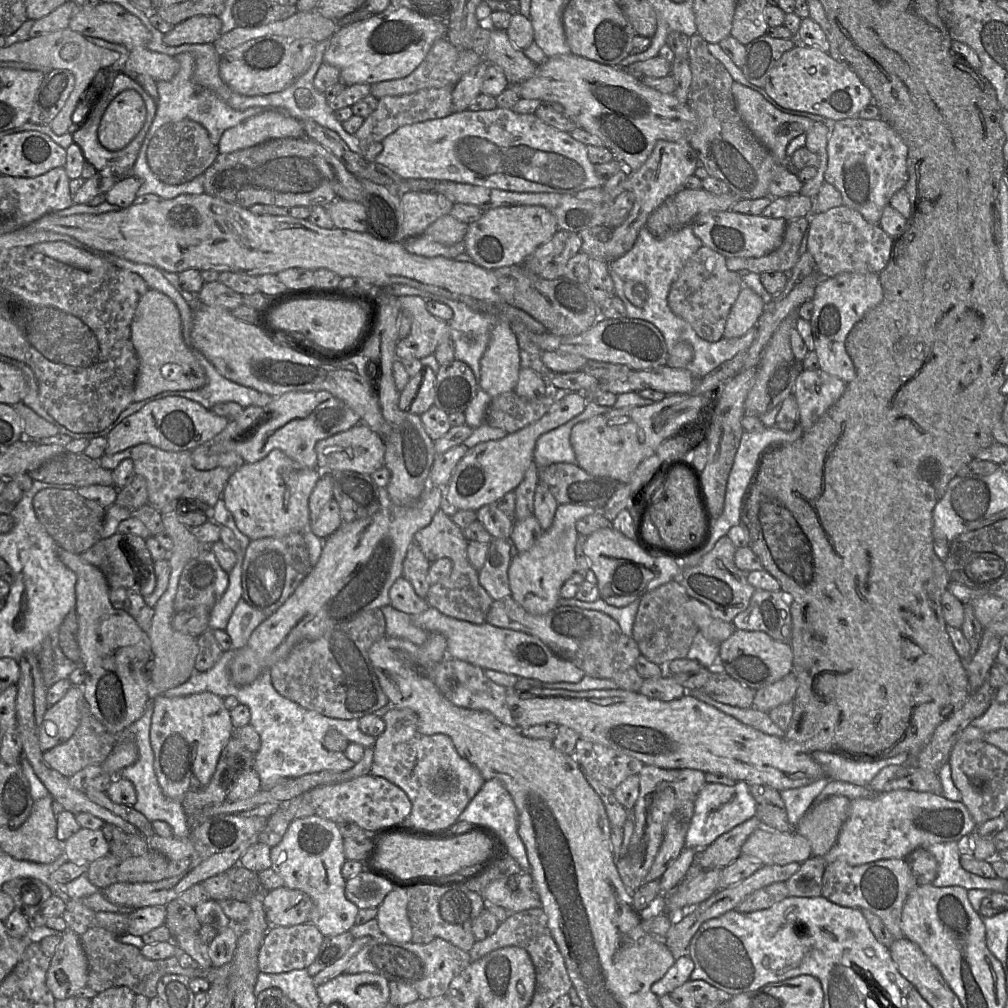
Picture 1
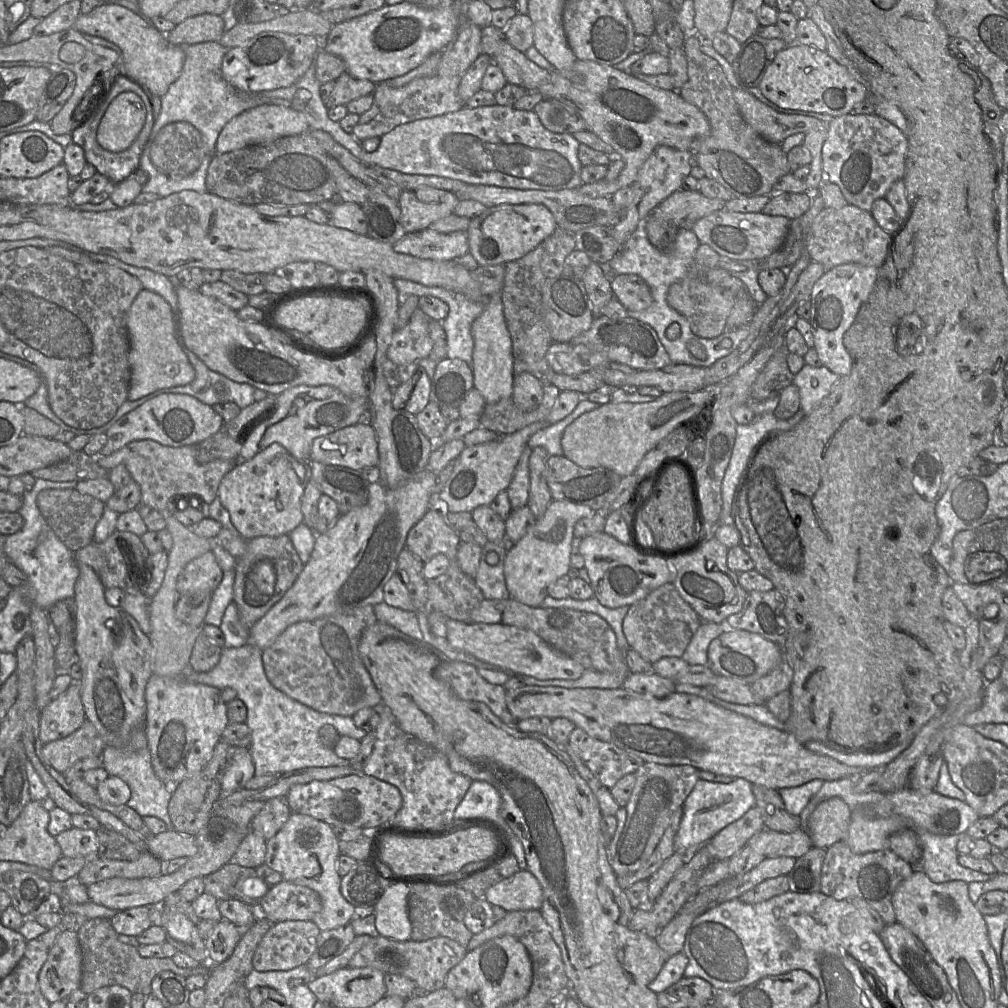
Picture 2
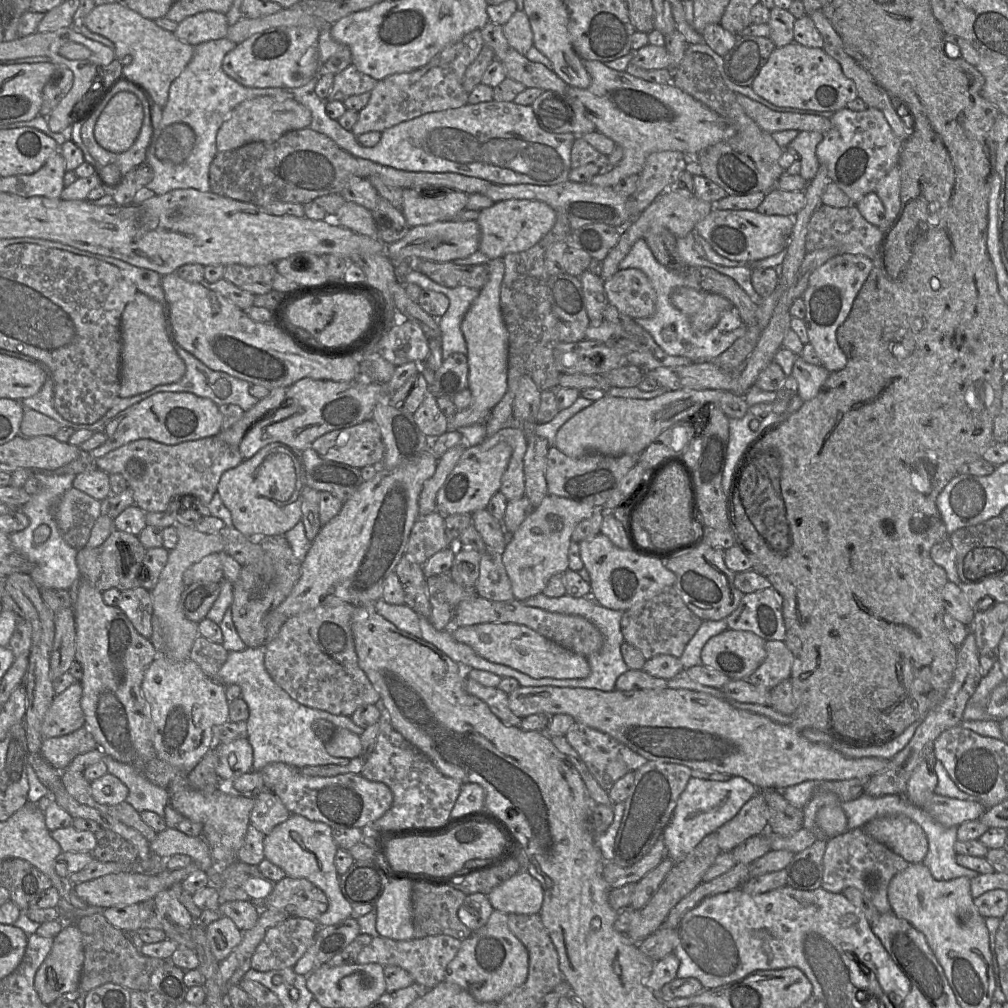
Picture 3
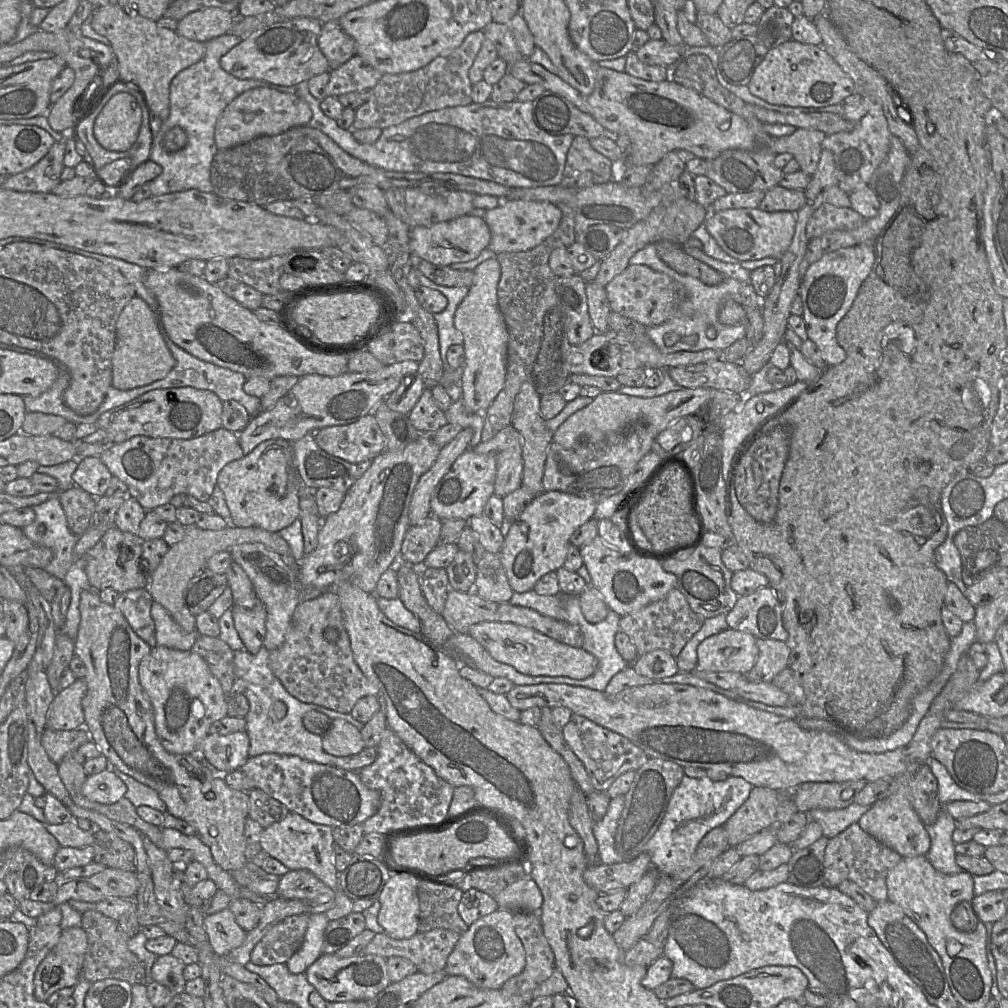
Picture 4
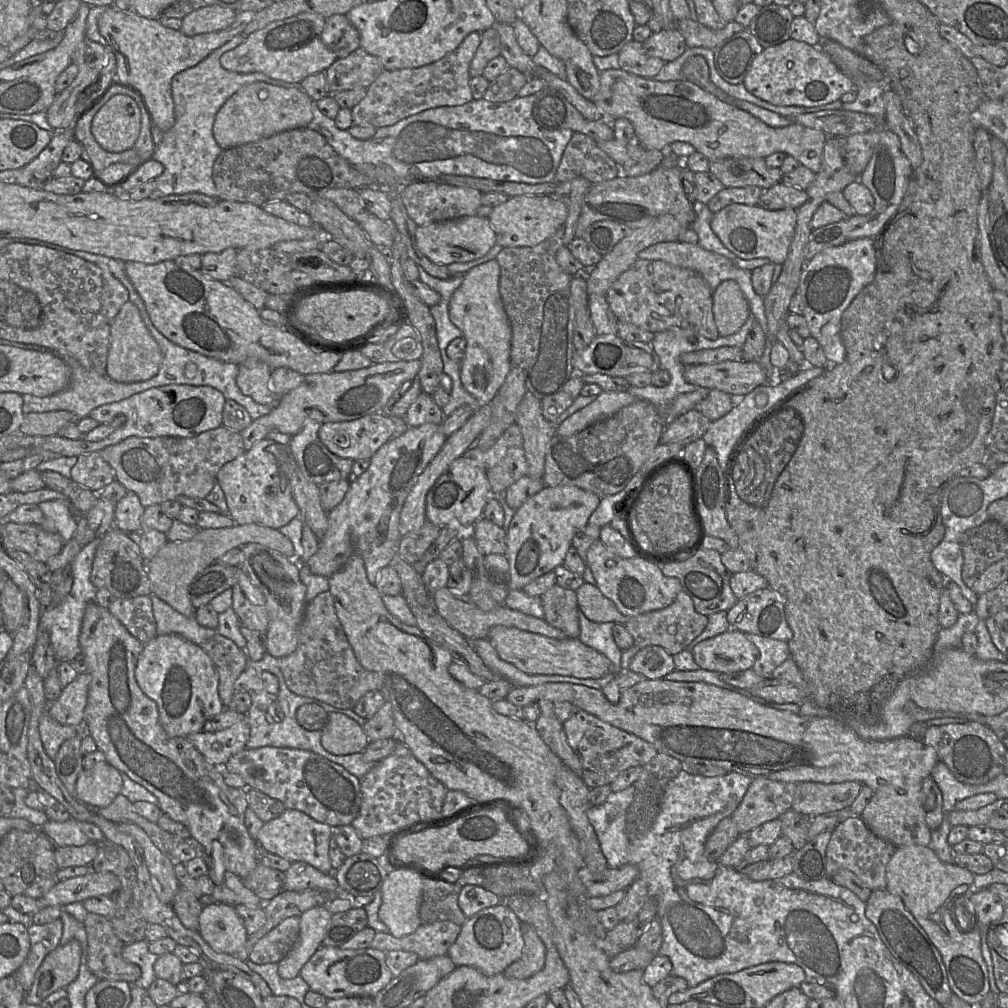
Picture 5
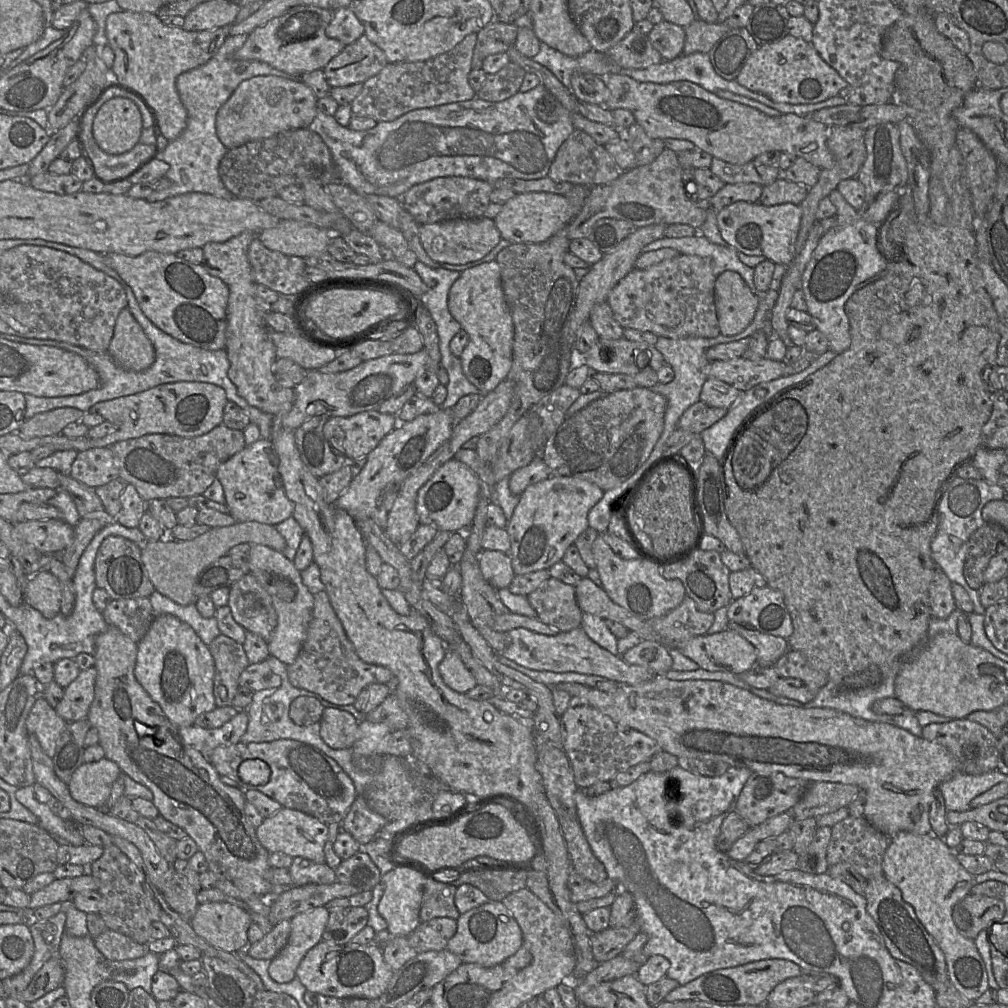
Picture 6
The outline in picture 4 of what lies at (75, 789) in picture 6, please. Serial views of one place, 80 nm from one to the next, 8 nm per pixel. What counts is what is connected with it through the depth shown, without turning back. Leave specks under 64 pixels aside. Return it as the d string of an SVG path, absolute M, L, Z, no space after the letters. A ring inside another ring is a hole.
M111 767L87 776L82 787L83 795L90 801L108 805L119 801L126 791L127 786Z

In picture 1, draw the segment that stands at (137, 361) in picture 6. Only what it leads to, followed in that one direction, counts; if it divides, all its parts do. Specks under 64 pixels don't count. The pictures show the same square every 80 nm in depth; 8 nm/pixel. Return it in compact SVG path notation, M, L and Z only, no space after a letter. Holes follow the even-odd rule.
M148 289L139 299L131 323L131 340L139 359L134 402L164 391L197 390L206 384L203 367L183 340L180 312L162 292Z

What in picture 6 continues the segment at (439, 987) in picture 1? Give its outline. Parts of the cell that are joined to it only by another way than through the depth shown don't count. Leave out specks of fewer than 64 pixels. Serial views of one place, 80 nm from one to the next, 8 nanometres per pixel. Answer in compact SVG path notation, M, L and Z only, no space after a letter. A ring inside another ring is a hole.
M448 917L421 922L407 937L410 947L417 953L440 951L457 931L457 920Z

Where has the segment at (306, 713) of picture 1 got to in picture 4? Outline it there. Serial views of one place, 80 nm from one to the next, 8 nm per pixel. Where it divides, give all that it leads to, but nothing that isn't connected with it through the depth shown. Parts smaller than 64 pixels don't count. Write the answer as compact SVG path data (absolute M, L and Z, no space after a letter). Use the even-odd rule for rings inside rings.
M264 646L256 654L251 654L247 650L234 652L235 678L241 678L247 683L244 695L249 701L249 711L245 717L245 731L249 737L249 757L255 757L264 753L275 753L279 755L293 755L306 761L335 767L342 767L348 763L351 757L337 757L324 751L322 736L313 734L304 727L303 716L305 713L315 710L327 715L331 720L346 720L360 730L360 732L364 724L354 719L351 713L340 713L323 706L304 703L298 700L286 690L280 680L272 673L268 660L269 651ZM276 700L284 702L287 707L286 716L281 720L273 720L269 716L270 708Z

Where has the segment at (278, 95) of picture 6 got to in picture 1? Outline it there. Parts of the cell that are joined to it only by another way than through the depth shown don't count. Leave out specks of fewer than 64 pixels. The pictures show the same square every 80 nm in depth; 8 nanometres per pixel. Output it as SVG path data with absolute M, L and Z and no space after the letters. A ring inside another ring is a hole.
M268 109L225 130L217 144L219 154L231 153L272 139L306 137L302 121L281 109Z

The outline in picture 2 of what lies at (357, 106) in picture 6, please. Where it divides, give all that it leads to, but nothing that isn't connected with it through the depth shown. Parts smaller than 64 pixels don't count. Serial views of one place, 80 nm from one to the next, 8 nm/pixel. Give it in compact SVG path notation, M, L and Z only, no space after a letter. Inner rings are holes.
M463 16L454 38L442 50L442 57L434 76L416 78L408 84L393 88L386 83L376 85L371 108L359 116L352 135L359 141L381 137L396 126L424 118L431 118L460 110L466 106L459 94L460 81L481 53L481 28Z

